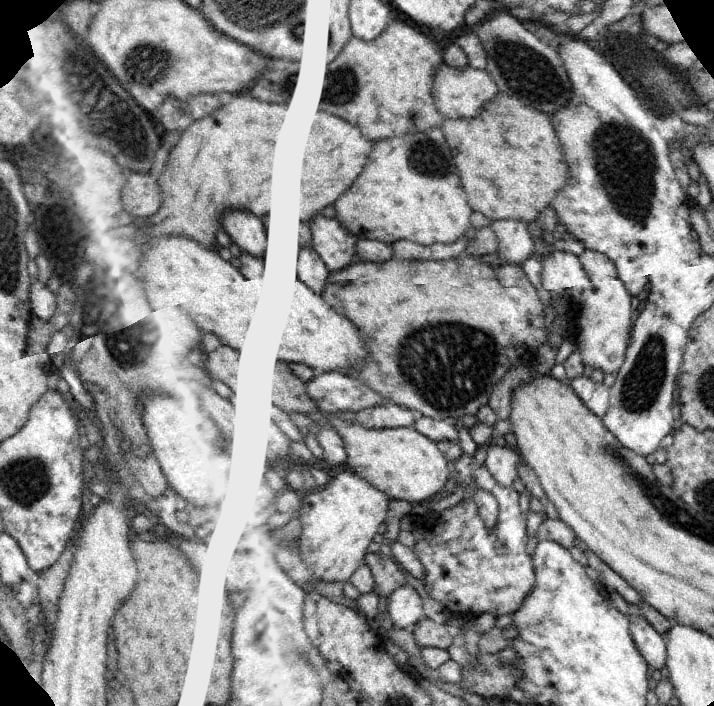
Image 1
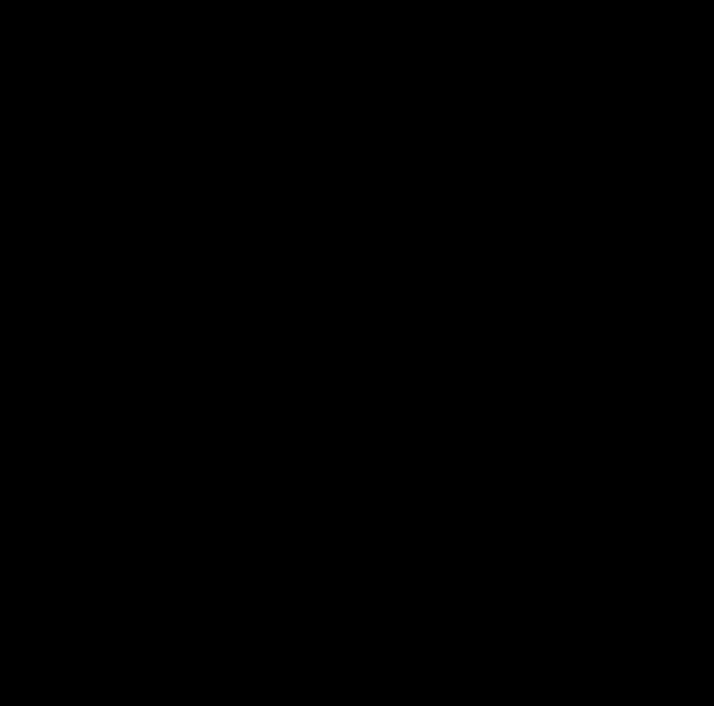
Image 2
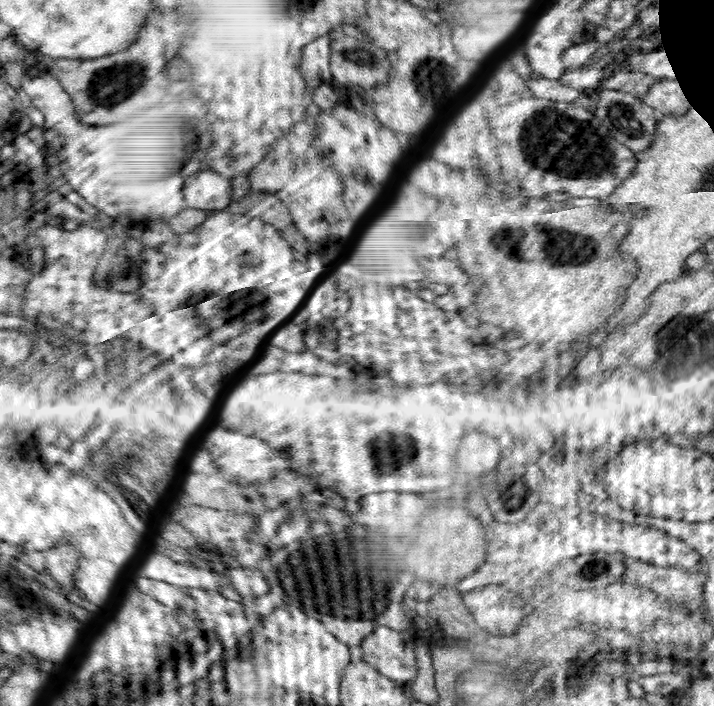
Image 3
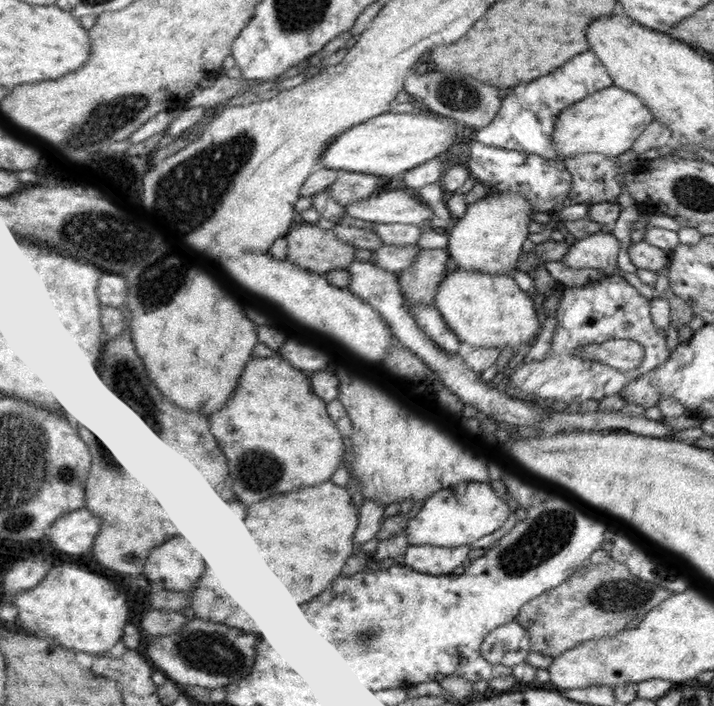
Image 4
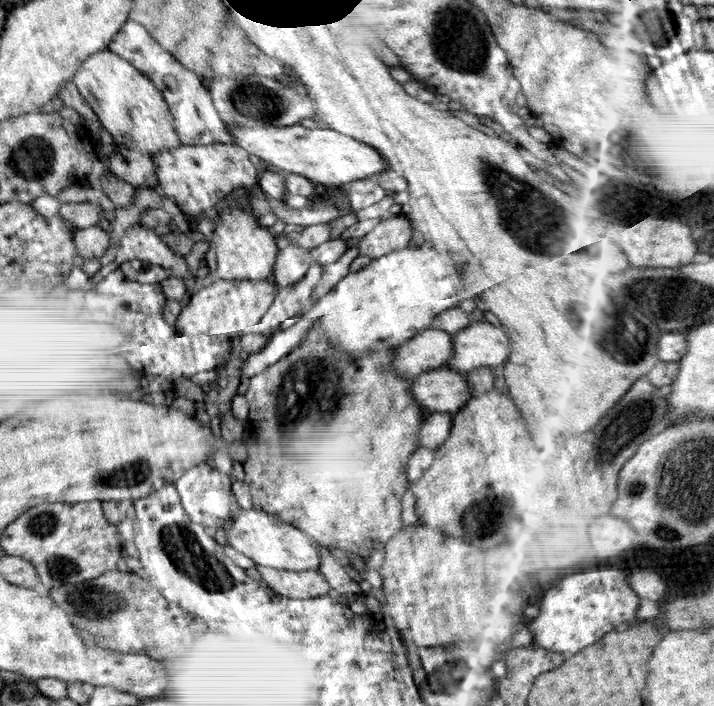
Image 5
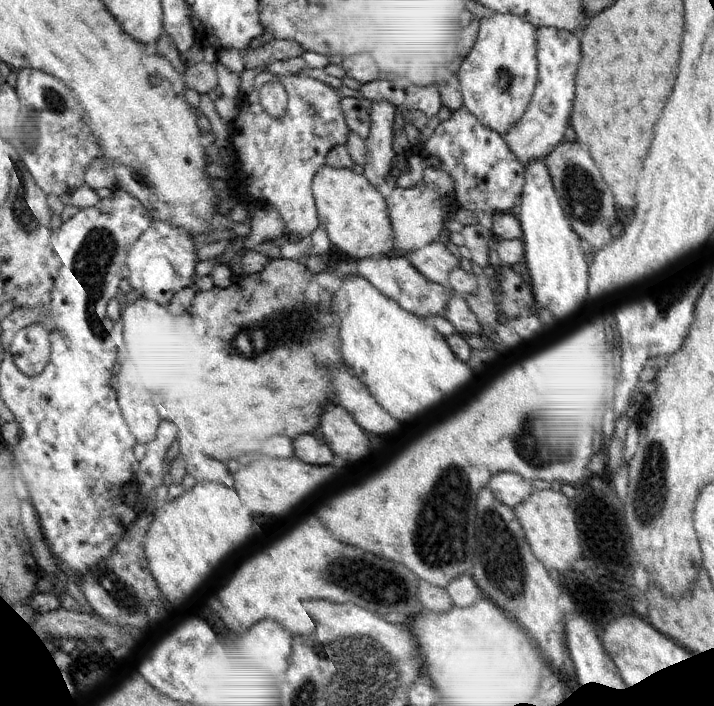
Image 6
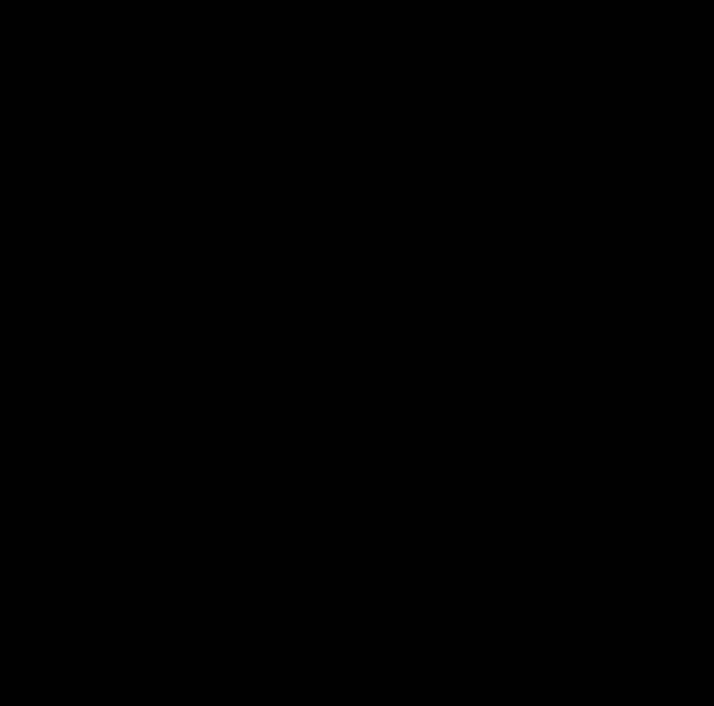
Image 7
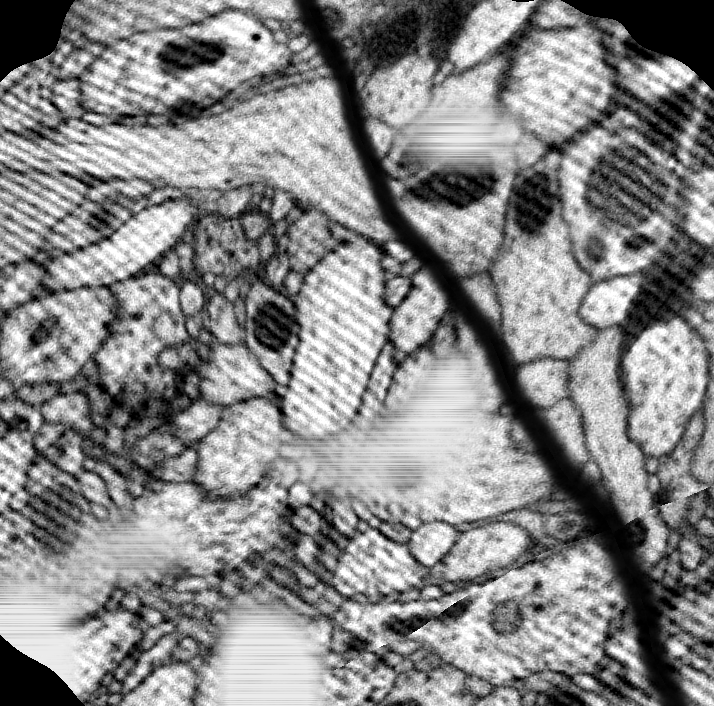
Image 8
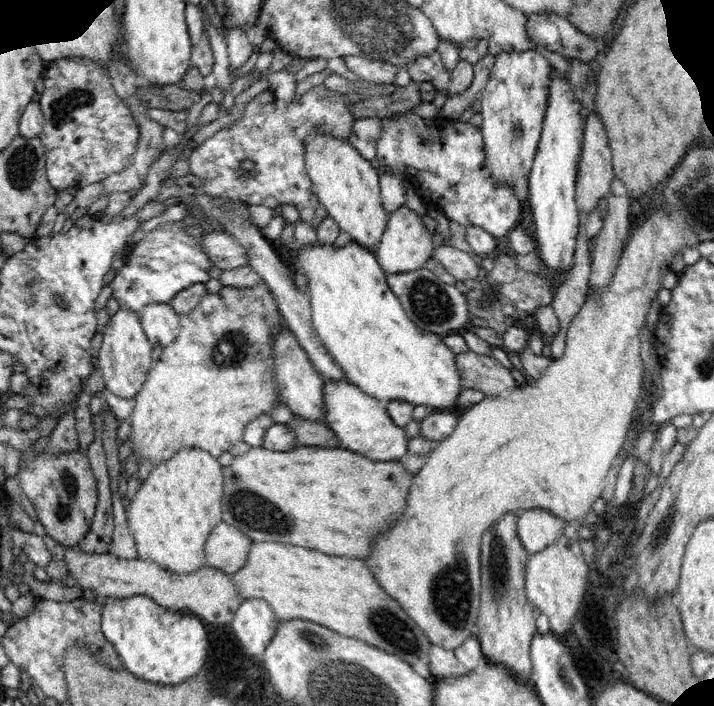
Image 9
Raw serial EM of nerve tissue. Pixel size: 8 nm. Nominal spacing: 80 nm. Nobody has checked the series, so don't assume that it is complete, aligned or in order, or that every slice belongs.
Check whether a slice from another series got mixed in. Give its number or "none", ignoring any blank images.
3

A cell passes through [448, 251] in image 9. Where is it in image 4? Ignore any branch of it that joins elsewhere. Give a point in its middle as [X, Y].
[421, 279]

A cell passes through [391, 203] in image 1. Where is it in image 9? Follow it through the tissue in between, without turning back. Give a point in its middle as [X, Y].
[319, 498]

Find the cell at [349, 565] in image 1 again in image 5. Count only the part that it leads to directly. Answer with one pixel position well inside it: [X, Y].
[245, 250]

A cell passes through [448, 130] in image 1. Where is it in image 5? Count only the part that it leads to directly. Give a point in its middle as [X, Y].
[435, 591]

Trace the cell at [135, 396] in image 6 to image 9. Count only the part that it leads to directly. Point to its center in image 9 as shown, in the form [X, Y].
[125, 359]

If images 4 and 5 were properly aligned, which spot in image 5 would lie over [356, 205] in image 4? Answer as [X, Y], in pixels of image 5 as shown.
[356, 206]

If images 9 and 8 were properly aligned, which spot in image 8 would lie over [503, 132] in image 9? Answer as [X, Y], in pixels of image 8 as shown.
[91, 330]

